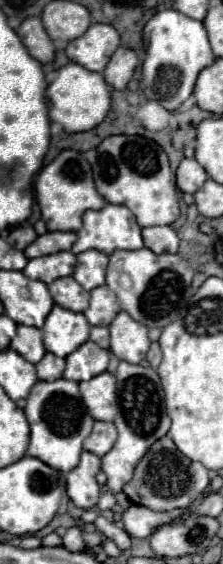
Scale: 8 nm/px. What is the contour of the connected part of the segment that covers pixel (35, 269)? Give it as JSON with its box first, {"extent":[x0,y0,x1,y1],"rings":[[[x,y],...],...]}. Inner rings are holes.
{"extent":[23,251,75,283],"rings":[[[61,251],[61,253],[29,259],[23,273],[29,279],[39,279],[43,283],[51,283],[59,277],[73,275],[73,269],[75,269],[75,255],[71,251]]]}

